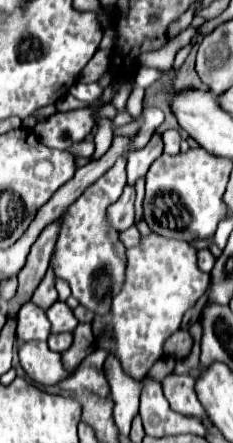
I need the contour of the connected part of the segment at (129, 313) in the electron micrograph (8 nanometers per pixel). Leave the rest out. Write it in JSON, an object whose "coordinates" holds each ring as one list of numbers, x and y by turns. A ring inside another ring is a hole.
{"coordinates":[[151,233,143,237,137,247,127,249,127,273,125,285,117,297,113,297,111,313,97,315,93,321,93,333,97,345,115,355,123,371,133,379,141,379,151,365,163,357,163,343,181,325,181,317,197,303,209,285,209,275,197,269,197,251,177,239,165,239],[111,325,115,329,113,339,99,339,99,331]]}

